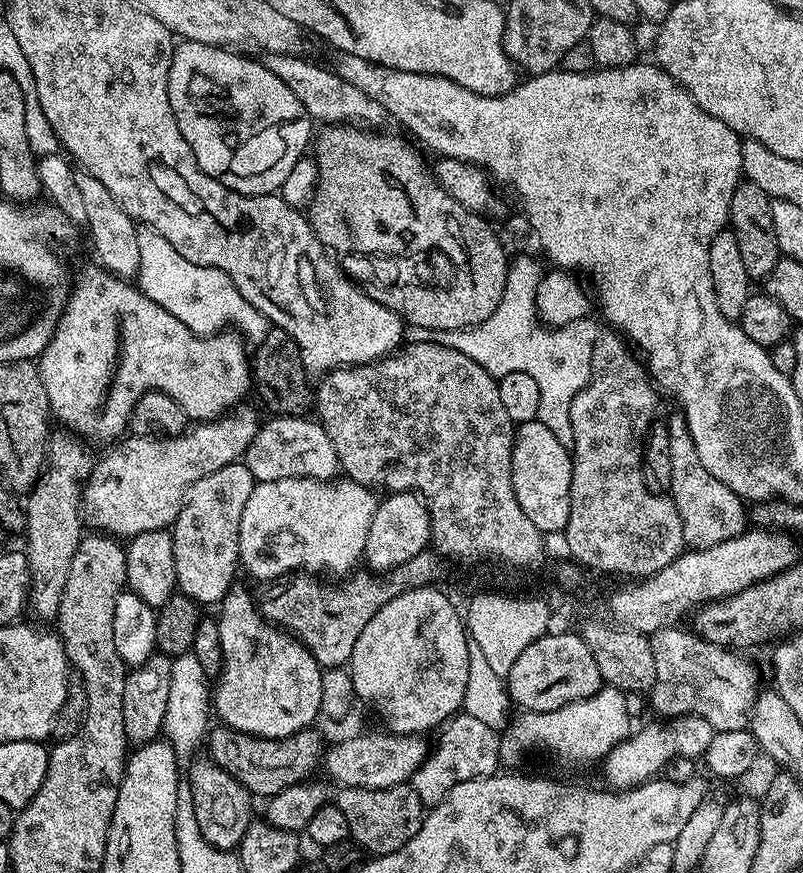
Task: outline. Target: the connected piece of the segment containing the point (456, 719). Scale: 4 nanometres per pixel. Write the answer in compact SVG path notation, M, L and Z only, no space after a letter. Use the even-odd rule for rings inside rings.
M465 712L457 713L443 727L438 746L433 747L410 781L415 792L427 807L440 804L446 794L460 782L495 775L501 767L501 733Z

